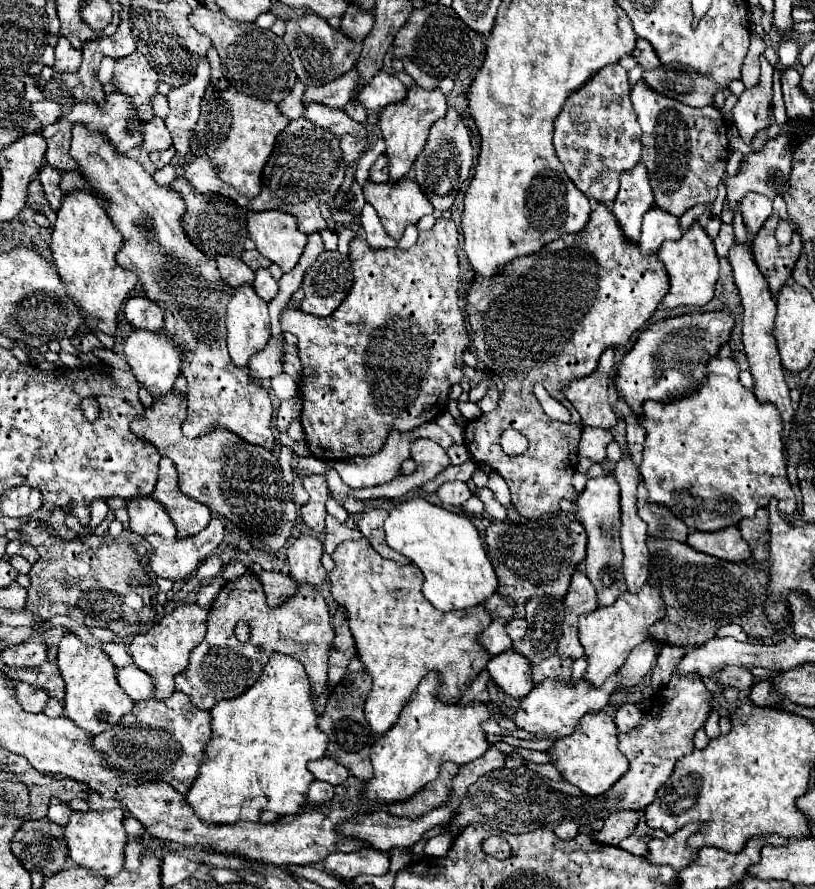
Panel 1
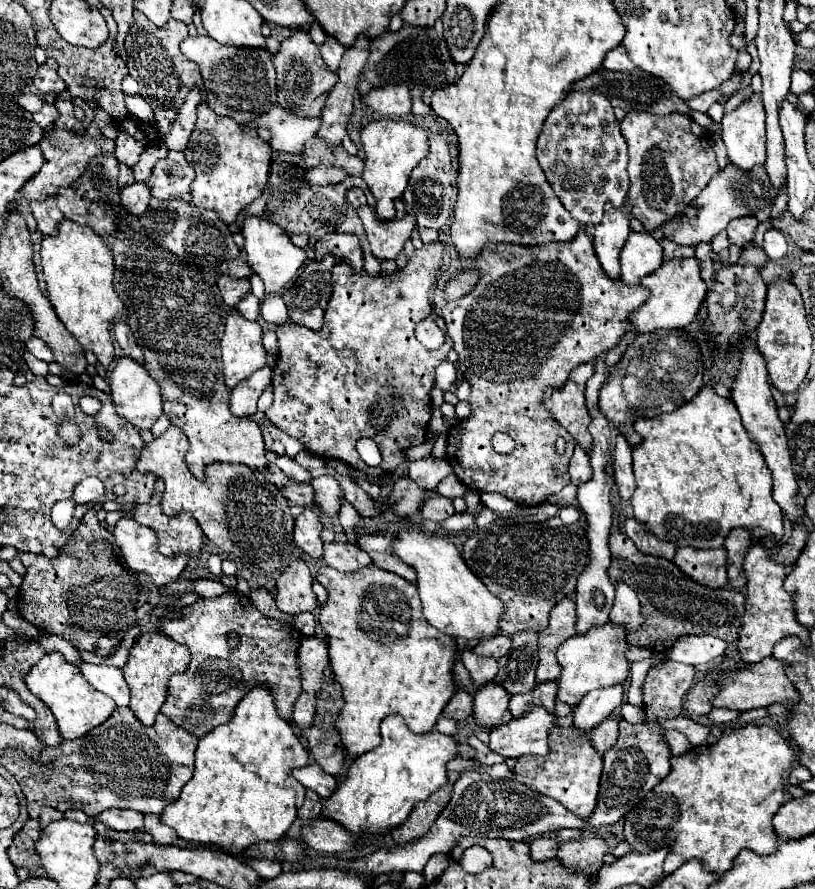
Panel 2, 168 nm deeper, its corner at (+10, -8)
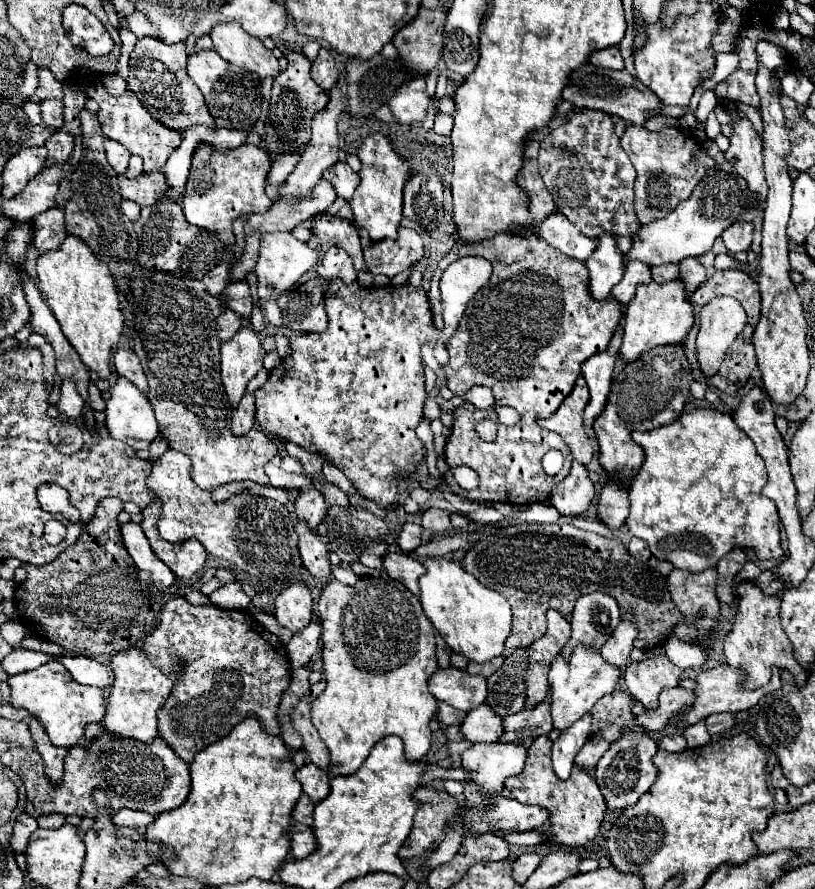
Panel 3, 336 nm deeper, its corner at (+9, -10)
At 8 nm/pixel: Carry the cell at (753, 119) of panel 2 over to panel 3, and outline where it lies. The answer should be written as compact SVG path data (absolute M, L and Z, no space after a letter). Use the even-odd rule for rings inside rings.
M740 118L738 122L734 122L730 148L724 156L734 166L738 176L746 180L750 192L756 194L756 202L764 204L768 186L764 178L764 168L762 168L762 140L758 138L750 120Z

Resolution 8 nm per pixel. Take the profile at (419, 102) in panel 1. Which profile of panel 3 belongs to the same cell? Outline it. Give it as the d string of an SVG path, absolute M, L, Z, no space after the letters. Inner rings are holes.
M372 134L362 142L358 152L362 168L358 172L360 186L356 188L350 208L354 214L352 224L358 230L366 230L372 242L380 242L386 238L396 238L398 226L402 220L402 190L408 180L408 162L396 154L392 144L382 134Z

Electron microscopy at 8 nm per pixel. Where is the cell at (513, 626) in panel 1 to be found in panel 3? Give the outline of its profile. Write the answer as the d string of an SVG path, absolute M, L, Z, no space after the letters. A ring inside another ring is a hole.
M494 658L492 662L486 662L484 666L474 666L474 662L472 662L472 664L468 664L468 674L488 678L488 676L492 676L492 674L502 666L502 660L504 660L504 658Z

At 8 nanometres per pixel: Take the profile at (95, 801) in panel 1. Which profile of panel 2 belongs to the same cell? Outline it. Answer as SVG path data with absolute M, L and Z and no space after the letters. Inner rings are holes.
M105 810L93 820L103 822L113 830L139 830L143 826L143 814L133 810Z

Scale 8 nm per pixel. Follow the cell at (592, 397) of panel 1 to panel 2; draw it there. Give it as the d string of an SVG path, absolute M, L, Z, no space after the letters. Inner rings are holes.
M581 364L577 366L569 380L563 384L563 388L555 388L549 394L547 410L555 414L555 420L579 442L587 452L591 452L593 438L587 432L587 426L591 424L591 416L587 410L585 400L585 382L595 372L593 364Z

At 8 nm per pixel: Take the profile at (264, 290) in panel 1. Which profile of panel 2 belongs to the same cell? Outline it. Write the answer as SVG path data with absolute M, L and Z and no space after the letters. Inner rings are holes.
M251 292L235 306L247 320L257 320L259 318L259 306L261 306L261 300L255 298Z

